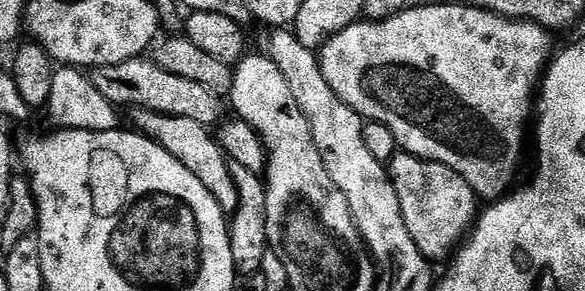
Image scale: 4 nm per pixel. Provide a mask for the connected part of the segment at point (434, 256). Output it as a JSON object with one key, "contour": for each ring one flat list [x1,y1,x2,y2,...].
{"contour":[[404,151,398,152,397,156,388,162,387,168,399,195,403,223,407,223,411,239,415,239,415,247,423,251,430,263,448,262,475,224,479,213,477,194,469,186,467,179,451,171,451,167,412,157]]}

